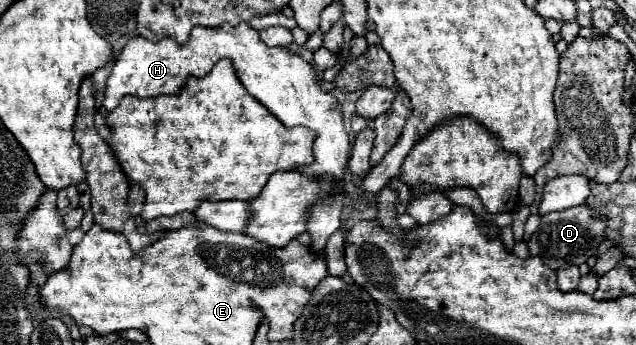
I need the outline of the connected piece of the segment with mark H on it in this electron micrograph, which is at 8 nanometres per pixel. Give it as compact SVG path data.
M241 23L237 27L221 25L221 27L193 27L191 35L185 45L177 45L173 39L161 39L157 43L145 39L145 37L133 37L123 47L121 55L117 57L117 63L107 79L105 87L105 99L103 107L107 111L113 111L119 101L125 95L135 97L159 97L159 95L173 95L179 93L185 85L187 75L205 77L211 67L219 59L231 59L235 63L237 75L245 89L261 101L285 127L291 125L303 125L307 129L315 129L315 145L313 145L313 163L307 167L295 167L295 171L309 175L309 177L321 177L331 175L335 181L331 185L329 195L323 199L323 203L313 205L307 211L307 233L311 235L311 251L317 255L323 255L325 243L331 233L335 233L341 227L341 213L345 207L353 207L360 212L377 212L377 205L371 205L357 197L349 195L343 189L343 175L345 165L349 161L353 143L349 139L349 133L343 127L343 113L341 103L333 97L333 93L325 93L317 85L317 71L313 65L303 61L299 55L287 51L285 47L267 47L257 31L249 27L247 23Z

